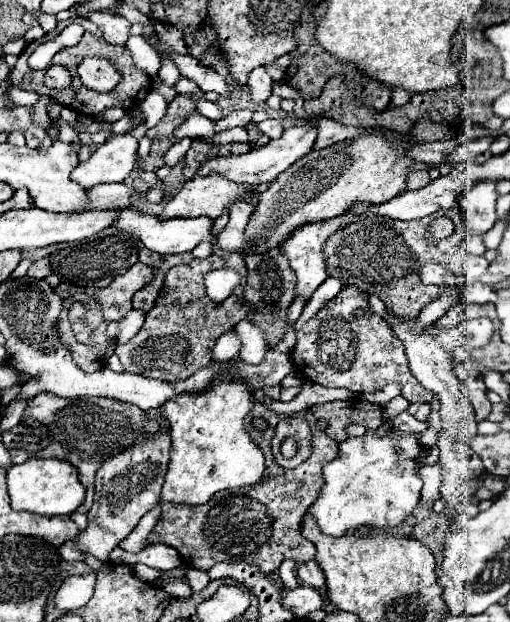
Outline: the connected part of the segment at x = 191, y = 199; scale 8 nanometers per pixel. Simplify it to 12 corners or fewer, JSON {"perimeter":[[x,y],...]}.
{"perimeter":[[193,177],[157,217],[217,219],[247,185]]}

